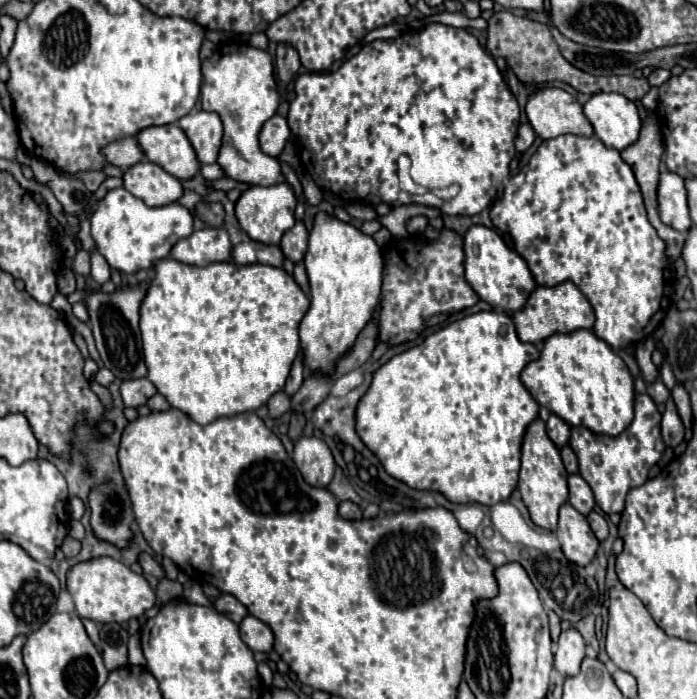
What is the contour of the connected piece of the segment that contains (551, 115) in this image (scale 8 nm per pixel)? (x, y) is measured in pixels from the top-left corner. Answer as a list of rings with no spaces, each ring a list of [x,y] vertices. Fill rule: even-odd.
[[[544,89],[528,99],[528,121],[542,139],[554,139],[566,133],[592,137],[594,129],[586,119],[582,105],[564,89]]]

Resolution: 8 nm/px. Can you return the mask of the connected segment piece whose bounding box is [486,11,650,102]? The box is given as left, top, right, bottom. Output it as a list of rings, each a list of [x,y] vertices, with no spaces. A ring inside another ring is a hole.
[[[498,11],[488,19],[488,41],[486,41],[486,53],[490,57],[504,57],[506,65],[514,71],[520,83],[524,85],[544,85],[550,81],[562,81],[572,85],[580,93],[600,93],[600,91],[614,91],[622,93],[631,101],[641,100],[650,91],[650,83],[644,77],[632,77],[632,75],[610,75],[610,77],[594,77],[586,71],[576,69],[570,65],[558,51],[556,41],[550,35],[550,29],[546,23],[528,19],[528,17],[516,17],[510,11]]]

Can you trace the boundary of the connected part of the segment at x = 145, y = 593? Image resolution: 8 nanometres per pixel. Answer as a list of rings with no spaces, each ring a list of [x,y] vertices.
[[[98,557],[72,567],[68,571],[68,591],[74,597],[80,617],[98,623],[122,623],[138,619],[156,605],[156,593],[152,591],[146,577],[134,573],[130,567],[110,557]]]

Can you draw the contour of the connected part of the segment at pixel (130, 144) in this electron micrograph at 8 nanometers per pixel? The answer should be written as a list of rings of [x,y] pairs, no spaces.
[[[124,137],[120,141],[114,141],[114,143],[106,145],[102,149],[102,153],[106,155],[106,161],[110,165],[116,165],[122,169],[128,169],[128,167],[132,167],[144,159],[144,153],[142,153],[142,149],[134,137]]]

